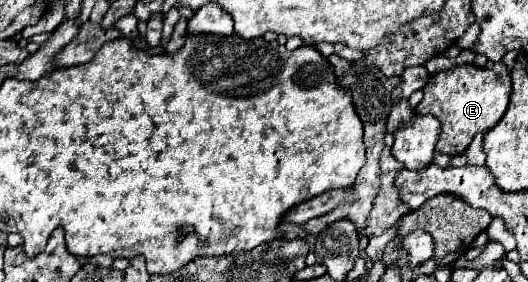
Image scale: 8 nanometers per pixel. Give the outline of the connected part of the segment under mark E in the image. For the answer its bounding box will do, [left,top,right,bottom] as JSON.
[416,62,510,156]

